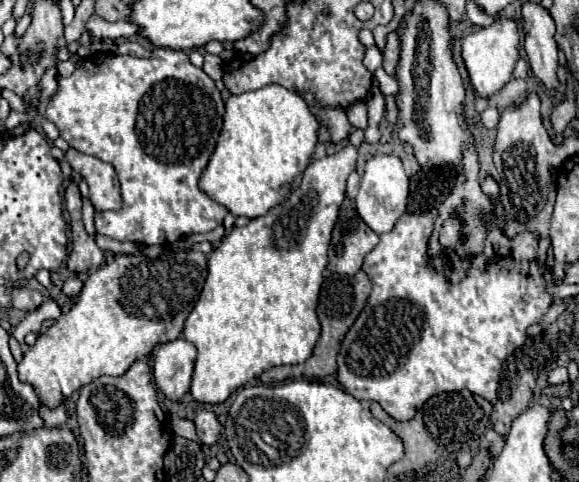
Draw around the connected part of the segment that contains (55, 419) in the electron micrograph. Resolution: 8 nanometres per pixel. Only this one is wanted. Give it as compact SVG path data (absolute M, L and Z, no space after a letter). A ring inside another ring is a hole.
M61 402L57 408L49 408L45 404L41 404L41 412L39 412L45 420L47 428L57 428L63 426L67 422L67 412L65 412L65 404Z

